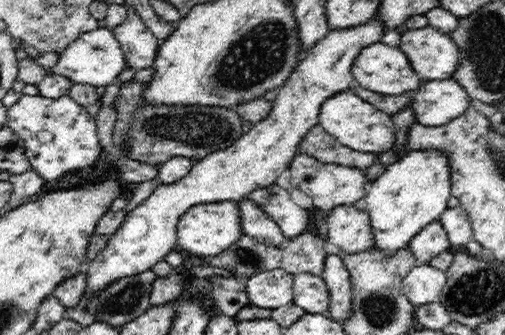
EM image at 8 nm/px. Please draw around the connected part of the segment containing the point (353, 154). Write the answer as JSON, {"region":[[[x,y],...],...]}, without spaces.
{"region":[[[319,124],[311,127],[297,149],[298,152],[303,152],[320,162],[345,167],[365,169],[379,162],[377,153],[358,152],[348,148],[328,134]]]}

